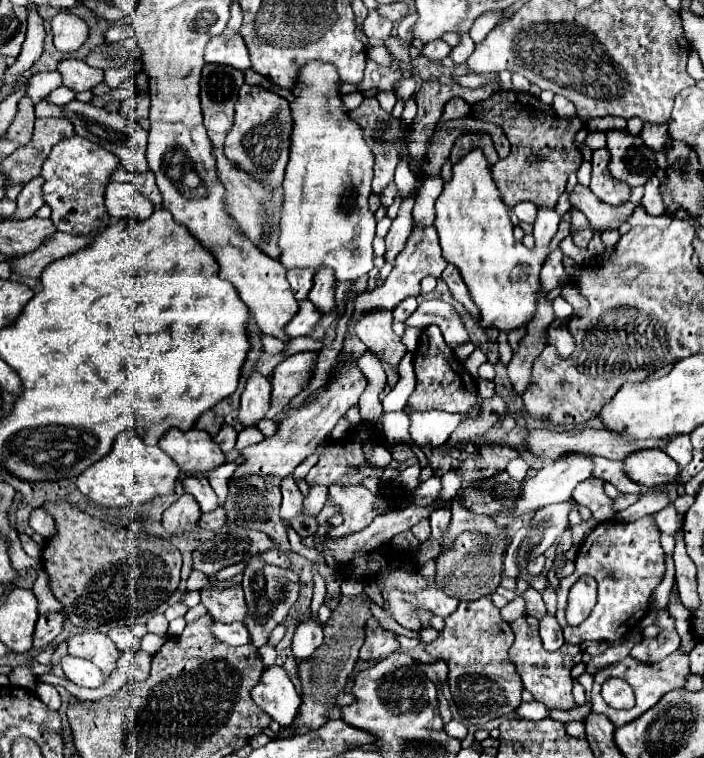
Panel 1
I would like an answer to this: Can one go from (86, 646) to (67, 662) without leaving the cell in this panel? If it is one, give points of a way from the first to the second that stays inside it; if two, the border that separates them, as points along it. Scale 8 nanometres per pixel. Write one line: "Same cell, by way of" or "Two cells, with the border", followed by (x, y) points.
Two cells, with the border (68, 654), (93, 662), (93, 665), (96, 665), (102, 671), (102, 674), (105, 678)

